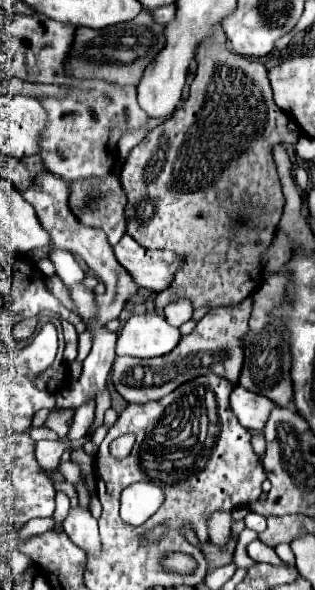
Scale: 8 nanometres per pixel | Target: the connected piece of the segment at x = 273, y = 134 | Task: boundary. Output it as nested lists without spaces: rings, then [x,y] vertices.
[[[216,26],[214,30],[214,38],[210,42],[204,42],[200,46],[200,50],[196,52],[196,62],[198,62],[198,72],[194,82],[190,84],[190,94],[188,98],[182,102],[182,106],[174,112],[174,116],[170,120],[166,120],[164,124],[156,126],[138,146],[134,146],[120,170],[120,182],[126,190],[128,196],[128,204],[126,204],[126,218],[128,218],[128,234],[142,246],[146,248],[166,248],[166,250],[174,250],[178,254],[182,254],[186,258],[186,266],[182,270],[178,270],[174,286],[168,288],[166,292],[156,294],[156,306],[164,308],[168,302],[176,300],[176,298],[188,298],[192,300],[194,308],[202,308],[202,306],[230,306],[230,304],[240,304],[244,298],[248,298],[250,294],[254,294],[260,284],[262,284],[262,254],[264,250],[272,244],[272,238],[276,234],[276,226],[280,222],[282,210],[284,210],[284,196],[282,196],[282,188],[280,188],[280,180],[276,174],[276,164],[272,158],[272,146],[274,144],[294,144],[298,140],[296,134],[292,134],[286,124],[288,124],[288,114],[284,114],[272,98],[272,88],[268,82],[268,68],[266,64],[258,62],[258,60],[248,60],[236,52],[230,52],[226,48],[226,34],[220,26]]]

